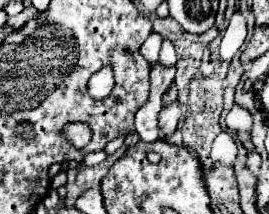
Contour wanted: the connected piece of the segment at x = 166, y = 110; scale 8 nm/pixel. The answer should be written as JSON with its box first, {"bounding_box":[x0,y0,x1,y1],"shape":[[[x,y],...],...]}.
{"bounding_box":[158,101,182,135],"shape":[[[178,101],[170,103],[168,107],[162,107],[162,111],[158,113],[158,125],[164,135],[172,135],[176,131],[176,125],[180,121],[180,111],[182,111],[182,107]]]}

